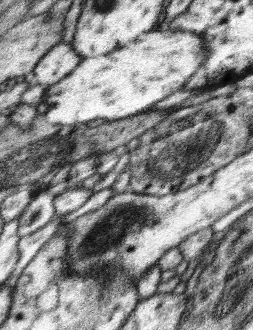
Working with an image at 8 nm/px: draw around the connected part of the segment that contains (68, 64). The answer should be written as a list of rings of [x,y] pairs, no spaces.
[[[62,41],[42,56],[32,72],[38,84],[46,88],[70,74],[70,71],[78,67],[82,60],[82,56],[72,49],[71,44]]]

